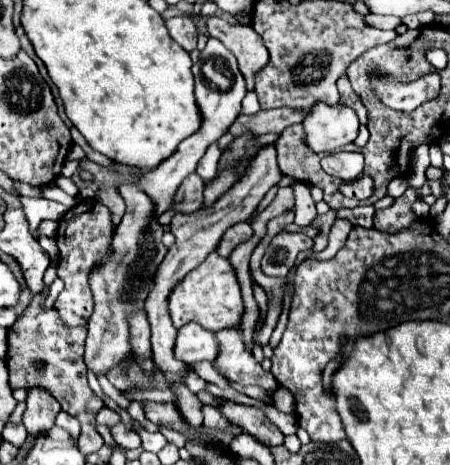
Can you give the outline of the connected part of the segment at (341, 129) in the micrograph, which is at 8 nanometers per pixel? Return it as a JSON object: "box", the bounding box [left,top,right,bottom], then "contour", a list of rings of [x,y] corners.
{"box":[302,101,358,153],"contour":[[[318,101],[312,105],[310,113],[304,117],[302,121],[304,125],[304,143],[316,151],[316,153],[334,153],[340,151],[340,147],[352,143],[358,135],[358,115],[354,113],[352,107],[344,105],[344,103],[336,103],[336,105],[328,105],[324,101]]]}

